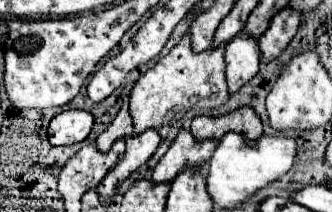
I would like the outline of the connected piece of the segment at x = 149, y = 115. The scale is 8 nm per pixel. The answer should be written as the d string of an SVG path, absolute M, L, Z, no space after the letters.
M186 34L170 52L162 56L156 66L148 68L140 76L130 94L130 116L134 124L134 134L142 134L148 128L160 130L160 138L166 140L168 128L178 122L188 110L214 110L226 104L228 86L224 78L224 46L210 48L206 52L194 54L190 48L190 36Z

